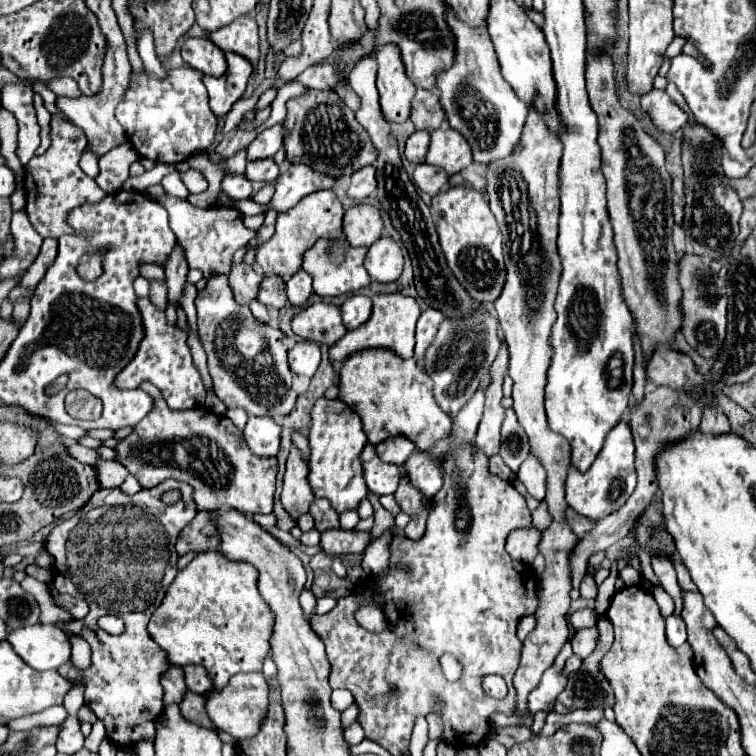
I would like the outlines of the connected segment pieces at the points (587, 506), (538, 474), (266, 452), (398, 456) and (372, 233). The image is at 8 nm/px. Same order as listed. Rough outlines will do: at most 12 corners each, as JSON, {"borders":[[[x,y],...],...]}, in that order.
{"borders":[[[626,421],[590,471],[568,471],[566,503],[600,521],[636,489]],[[530,453],[517,478],[538,501],[546,495],[546,471]],[[250,417],[244,439],[256,455],[274,457],[280,425],[270,417]],[[386,439],[376,445],[384,463],[402,465],[412,455],[408,439]],[[372,205],[344,215],[344,235],[354,247],[382,237],[382,217]]]}

